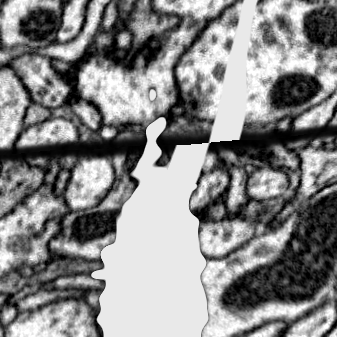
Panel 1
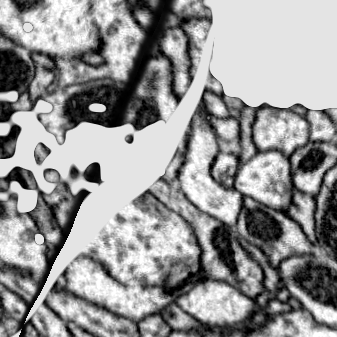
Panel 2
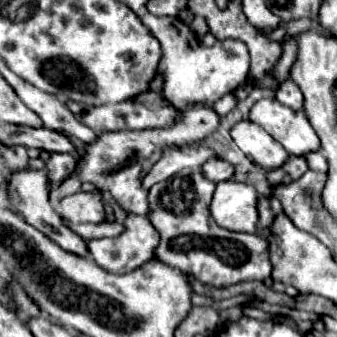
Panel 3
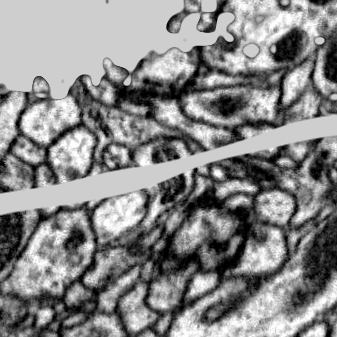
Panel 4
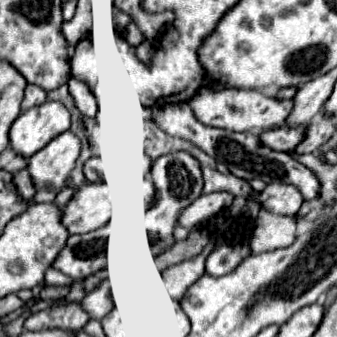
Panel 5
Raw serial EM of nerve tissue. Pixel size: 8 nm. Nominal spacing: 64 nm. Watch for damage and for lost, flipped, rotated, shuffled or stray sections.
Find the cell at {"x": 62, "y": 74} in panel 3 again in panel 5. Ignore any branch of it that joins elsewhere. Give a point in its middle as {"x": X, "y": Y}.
{"x": 301, "y": 27}

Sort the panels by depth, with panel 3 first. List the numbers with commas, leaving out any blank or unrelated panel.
3, 1, 5, 4, 2

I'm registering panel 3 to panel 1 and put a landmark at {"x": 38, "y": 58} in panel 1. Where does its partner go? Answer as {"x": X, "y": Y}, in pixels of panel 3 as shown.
{"x": 288, "y": 34}

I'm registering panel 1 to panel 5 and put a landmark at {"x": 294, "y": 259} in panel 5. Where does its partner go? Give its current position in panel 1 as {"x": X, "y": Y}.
{"x": 291, "y": 243}

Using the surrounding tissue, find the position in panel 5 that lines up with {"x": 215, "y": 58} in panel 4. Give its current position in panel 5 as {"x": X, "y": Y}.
{"x": 227, "y": 62}

